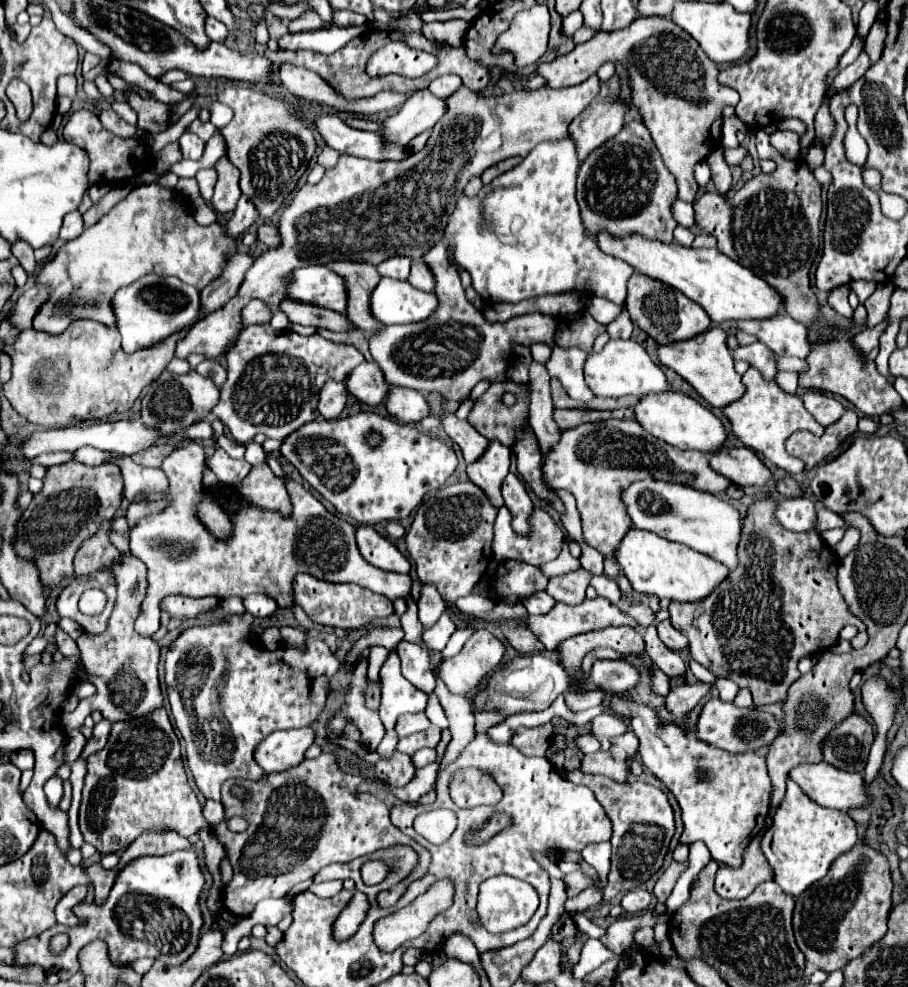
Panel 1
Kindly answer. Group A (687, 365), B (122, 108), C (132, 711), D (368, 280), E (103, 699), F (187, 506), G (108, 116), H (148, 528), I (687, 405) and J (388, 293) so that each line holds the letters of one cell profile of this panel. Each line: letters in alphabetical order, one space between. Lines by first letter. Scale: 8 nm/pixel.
A
B
C E
D
F H
G
I
J

